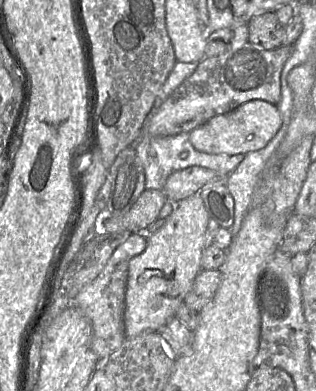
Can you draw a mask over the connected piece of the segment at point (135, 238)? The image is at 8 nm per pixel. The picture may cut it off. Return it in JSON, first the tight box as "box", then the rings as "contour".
{"box":[74,232,148,369],"contour":[[[133,232],[115,249],[98,276],[89,282],[74,299],[74,306],[90,320],[92,325],[92,350],[97,356],[96,369],[105,368],[110,356],[126,339],[123,317],[129,262],[145,250],[147,242],[148,238],[143,232]]]}

